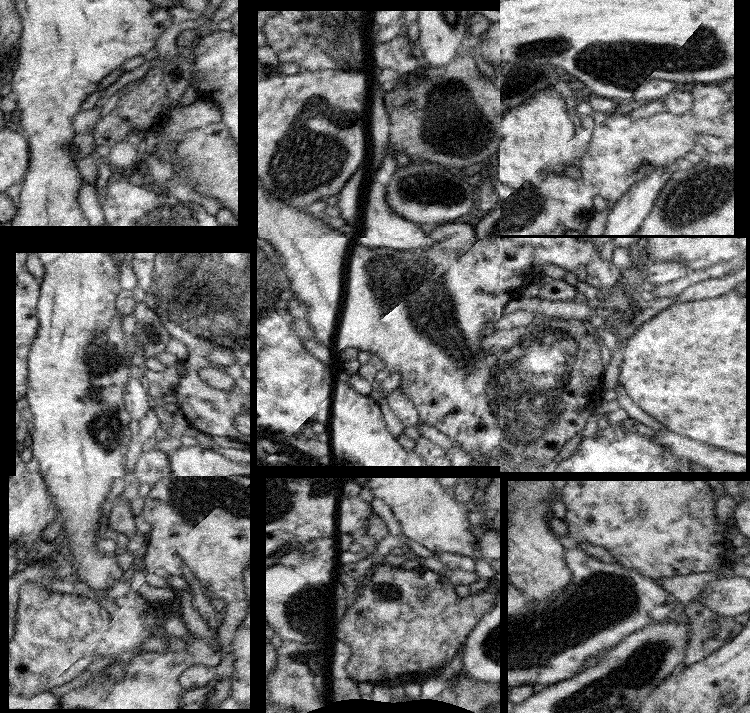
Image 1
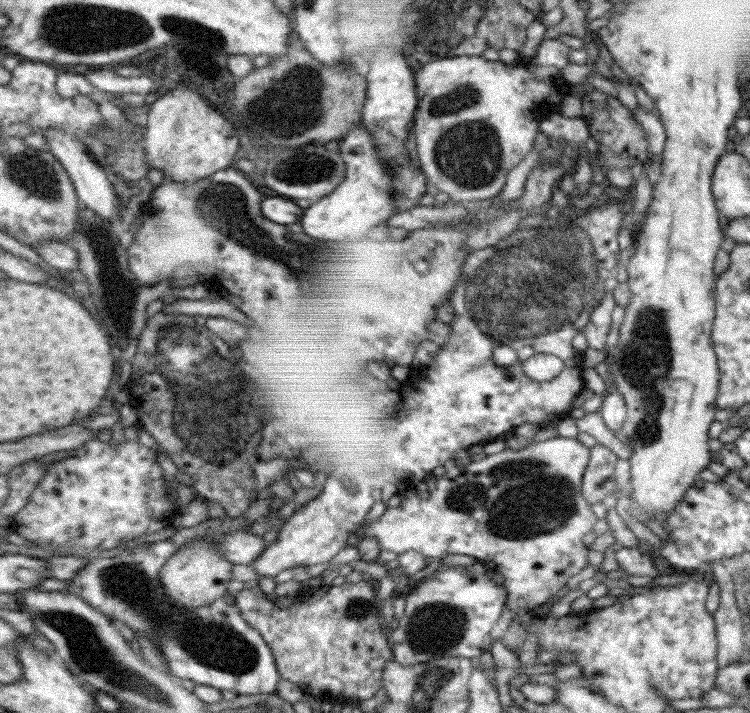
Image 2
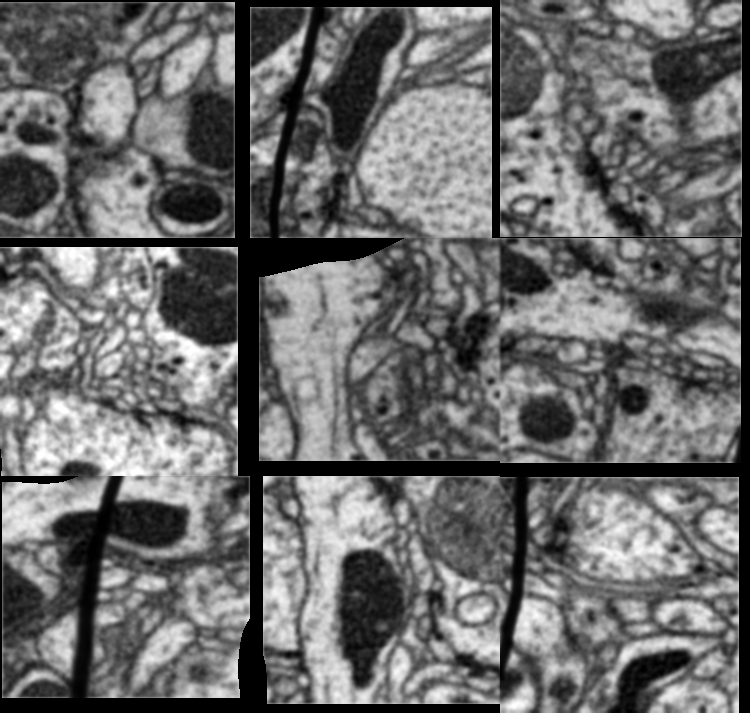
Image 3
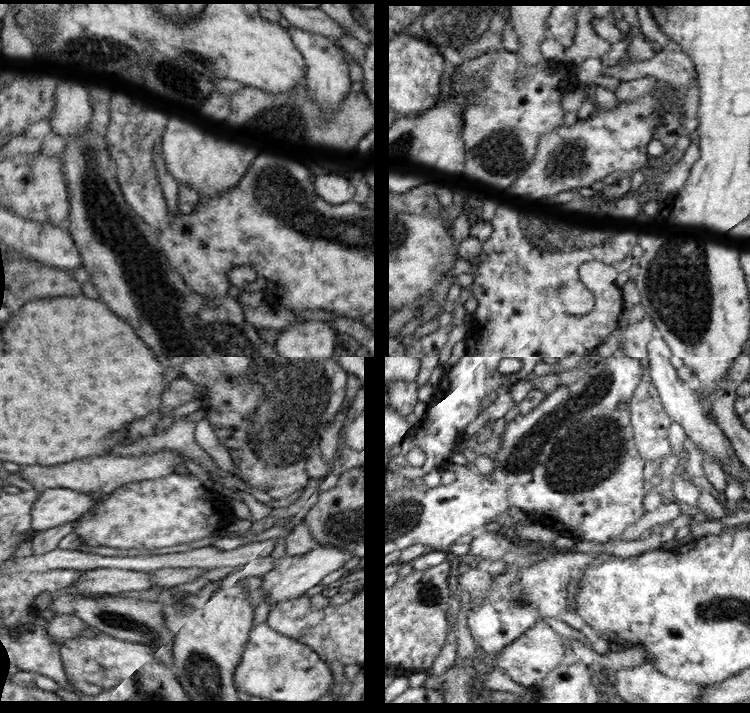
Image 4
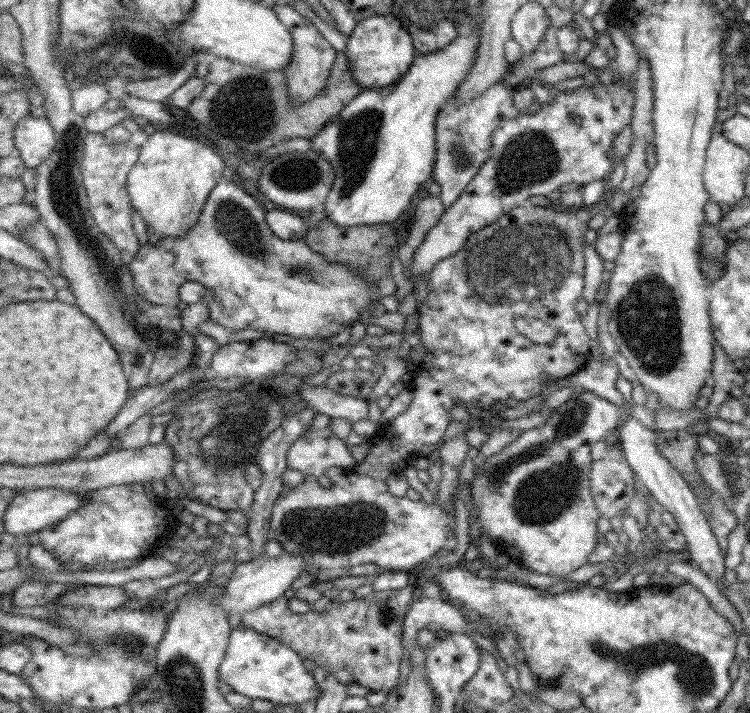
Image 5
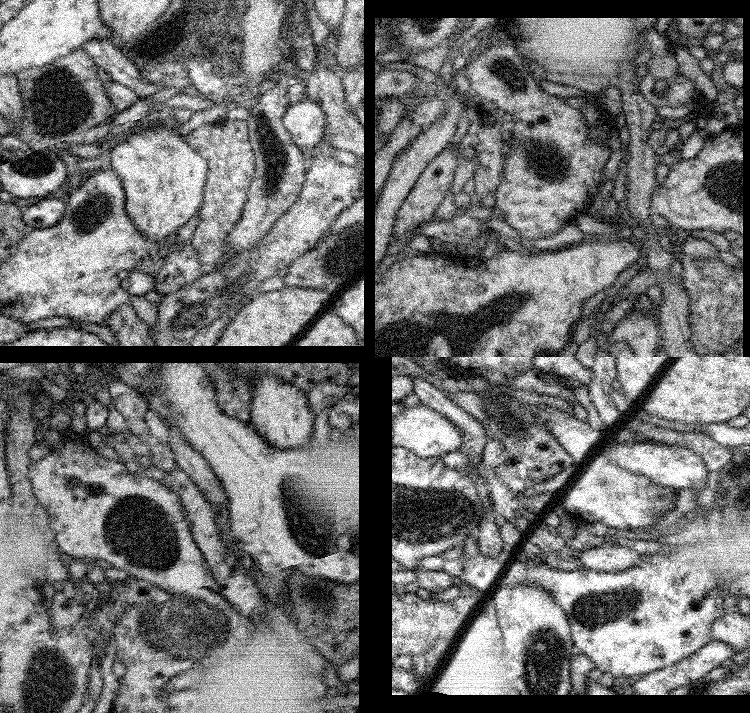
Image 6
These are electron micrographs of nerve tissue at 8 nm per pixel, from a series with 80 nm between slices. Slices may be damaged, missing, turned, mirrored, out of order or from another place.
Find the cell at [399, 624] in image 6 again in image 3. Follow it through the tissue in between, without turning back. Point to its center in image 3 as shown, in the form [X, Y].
[663, 426]

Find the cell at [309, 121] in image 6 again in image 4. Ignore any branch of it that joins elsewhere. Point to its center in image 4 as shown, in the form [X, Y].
[70, 113]

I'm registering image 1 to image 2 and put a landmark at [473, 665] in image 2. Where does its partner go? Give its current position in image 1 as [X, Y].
[278, 650]

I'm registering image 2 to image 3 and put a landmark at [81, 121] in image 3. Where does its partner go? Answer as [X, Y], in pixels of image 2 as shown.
[413, 94]

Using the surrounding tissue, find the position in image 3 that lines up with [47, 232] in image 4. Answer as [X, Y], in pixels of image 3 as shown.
[443, 30]

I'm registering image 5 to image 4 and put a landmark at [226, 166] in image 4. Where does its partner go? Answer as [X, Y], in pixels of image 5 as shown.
[185, 195]

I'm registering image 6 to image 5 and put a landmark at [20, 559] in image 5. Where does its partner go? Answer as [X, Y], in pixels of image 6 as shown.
[703, 522]

